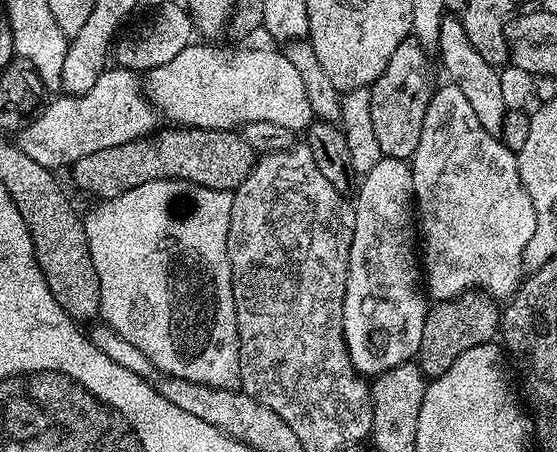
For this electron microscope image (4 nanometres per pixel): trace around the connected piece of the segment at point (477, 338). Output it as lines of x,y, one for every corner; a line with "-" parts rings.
483,300
463,302
439,302
428,311
425,318
425,330
421,330
421,346
417,363
424,376
434,378
445,374
465,350
473,350
473,346
492,343
501,328
501,312
494,303

